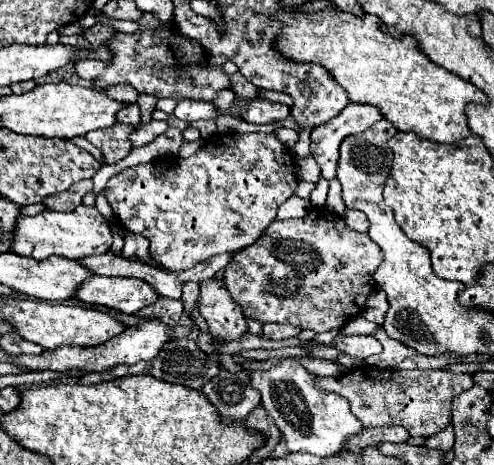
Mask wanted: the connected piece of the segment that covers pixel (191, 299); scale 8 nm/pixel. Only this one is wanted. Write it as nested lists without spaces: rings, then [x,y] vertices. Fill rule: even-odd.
[[[184,283],[182,289],[182,299],[184,299],[184,313],[192,317],[192,313],[198,309],[198,295],[200,295],[200,285],[198,283]]]

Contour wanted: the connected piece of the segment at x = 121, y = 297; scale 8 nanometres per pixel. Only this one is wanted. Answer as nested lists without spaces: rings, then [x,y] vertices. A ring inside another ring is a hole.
[[[96,275],[96,279],[86,279],[78,287],[76,297],[84,303],[106,305],[124,313],[138,313],[160,299],[160,295],[156,295],[156,291],[140,279],[102,275]]]

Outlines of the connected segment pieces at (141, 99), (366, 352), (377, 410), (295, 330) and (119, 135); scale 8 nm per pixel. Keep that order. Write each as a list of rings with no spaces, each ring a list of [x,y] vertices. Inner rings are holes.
[[[141,93],[137,99],[137,105],[141,110],[141,124],[140,126],[152,120],[152,113],[155,110],[157,98],[152,95]]]
[[[360,335],[360,337],[338,337],[334,341],[334,347],[350,357],[366,359],[370,355],[376,355],[382,351],[382,345],[372,335]]]
[[[356,367],[344,371],[338,377],[314,377],[316,387],[338,393],[350,401],[352,413],[364,423],[364,427],[400,425],[408,429],[412,437],[432,437],[450,425],[452,399],[460,391],[472,387],[472,375],[452,371],[382,371],[376,367]]]
[[[264,323],[264,337],[266,339],[274,339],[274,341],[280,341],[280,339],[290,339],[290,337],[296,337],[302,329],[300,327],[294,327],[294,325],[278,325],[278,323]]]
[[[112,125],[108,129],[100,129],[100,131],[90,131],[86,135],[86,139],[98,147],[102,151],[104,163],[118,163],[120,159],[124,159],[128,155],[128,151],[132,149],[128,135],[132,133],[134,127],[130,125]]]

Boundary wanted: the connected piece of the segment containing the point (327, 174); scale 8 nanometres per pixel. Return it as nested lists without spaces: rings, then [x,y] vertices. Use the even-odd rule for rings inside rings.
[[[348,103],[336,117],[312,129],[310,151],[320,165],[324,179],[336,177],[338,167],[338,147],[344,137],[362,133],[380,121],[382,115],[376,107],[368,107],[366,103]]]

